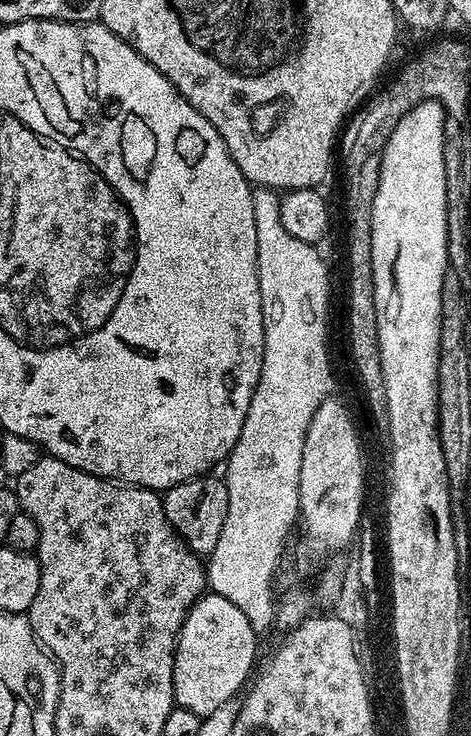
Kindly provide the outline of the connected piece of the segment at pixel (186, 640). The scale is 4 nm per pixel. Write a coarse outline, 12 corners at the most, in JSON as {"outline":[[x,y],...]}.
{"outline":[[209,591],[176,639],[175,707],[203,718],[253,675],[258,633]]}

